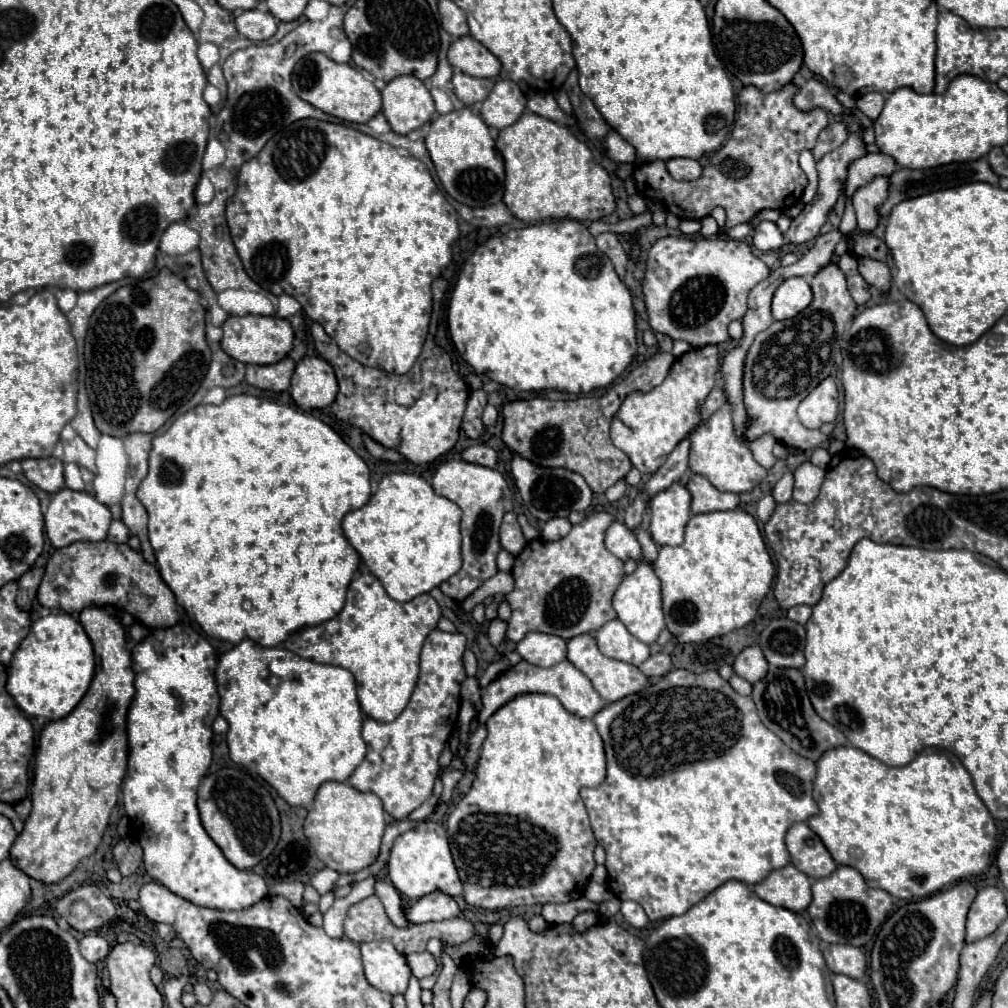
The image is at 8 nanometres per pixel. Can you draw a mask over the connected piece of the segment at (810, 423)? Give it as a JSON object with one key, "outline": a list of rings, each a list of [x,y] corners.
{"outline":[[[827,377],[801,401],[797,415],[807,429],[819,429],[823,423],[835,421],[837,407],[837,385],[833,377]]]}

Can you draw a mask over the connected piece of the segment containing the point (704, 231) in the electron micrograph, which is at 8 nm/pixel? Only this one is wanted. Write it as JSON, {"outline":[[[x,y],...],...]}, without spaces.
{"outline":[[[713,217],[701,219],[701,235],[703,237],[715,237],[717,231],[719,231],[719,225],[717,225],[717,221]]]}

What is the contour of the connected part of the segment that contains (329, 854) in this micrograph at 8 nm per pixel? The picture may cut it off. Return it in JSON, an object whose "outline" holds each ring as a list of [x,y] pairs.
{"outline":[[[325,781],[313,801],[303,823],[305,837],[317,857],[337,873],[357,873],[377,859],[381,837],[385,831],[383,803],[375,793],[361,793],[339,781]]]}

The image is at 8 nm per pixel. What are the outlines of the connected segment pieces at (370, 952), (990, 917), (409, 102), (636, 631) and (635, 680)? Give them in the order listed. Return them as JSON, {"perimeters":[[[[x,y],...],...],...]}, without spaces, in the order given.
{"perimeters":[[[[369,941],[359,947],[365,977],[373,987],[391,995],[405,993],[411,977],[407,959],[389,941]]],[[[983,887],[969,909],[965,941],[971,943],[991,935],[1005,917],[1007,917],[1007,907],[1005,907],[1005,895],[1001,893],[1001,889]]],[[[399,75],[381,91],[383,115],[391,129],[407,135],[435,117],[435,105],[429,89],[413,75]]],[[[637,529],[635,535],[637,535],[637,541],[641,543],[641,549],[643,549],[641,559],[637,561],[637,569],[631,575],[625,575],[625,579],[617,587],[611,603],[613,603],[613,609],[615,609],[617,617],[629,629],[629,633],[633,637],[637,637],[639,641],[651,645],[651,643],[657,641],[661,629],[665,627],[663,611],[661,611],[661,581],[653,571],[653,563],[657,559],[657,545],[653,543],[649,531],[645,531],[645,529]]],[[[585,633],[585,635],[577,635],[575,639],[567,641],[567,659],[589,677],[589,681],[593,683],[593,689],[607,701],[613,703],[621,697],[627,697],[635,691],[639,691],[641,687],[647,685],[647,677],[631,663],[623,663],[623,661],[613,661],[609,657],[605,657],[599,649],[597,649],[597,641],[593,635]]]]}

